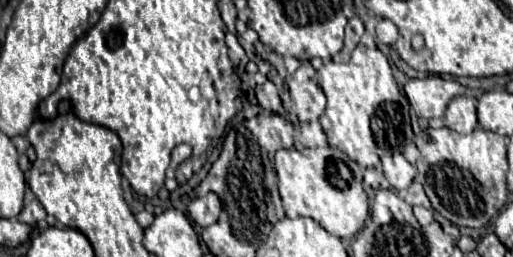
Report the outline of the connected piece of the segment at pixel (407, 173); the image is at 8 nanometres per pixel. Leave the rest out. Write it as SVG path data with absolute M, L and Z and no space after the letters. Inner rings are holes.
M392 153L392 155L382 157L382 165L384 165L384 175L386 175L388 183L396 191L408 189L416 177L416 167L412 163L408 163L402 153Z

